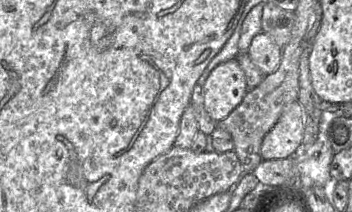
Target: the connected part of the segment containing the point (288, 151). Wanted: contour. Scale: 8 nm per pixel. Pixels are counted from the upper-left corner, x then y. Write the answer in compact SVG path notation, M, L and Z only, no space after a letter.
M298 100L289 103L261 145L263 160L293 158L300 153L304 134L304 115Z

